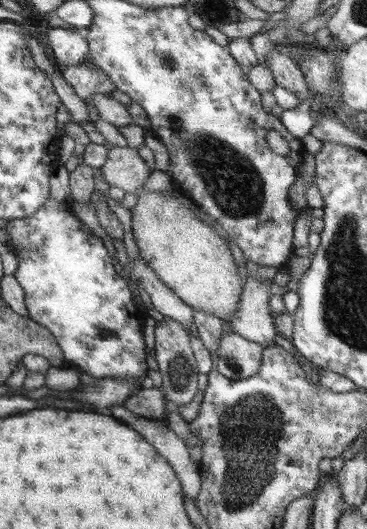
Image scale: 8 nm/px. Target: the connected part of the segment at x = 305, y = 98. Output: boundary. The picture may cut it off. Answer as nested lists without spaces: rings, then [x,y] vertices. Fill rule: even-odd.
[[[271,50],[267,56],[267,68],[272,71],[276,85],[296,94],[301,102],[313,102],[313,96],[308,89],[303,71],[295,64],[293,58],[281,54],[278,50]]]

